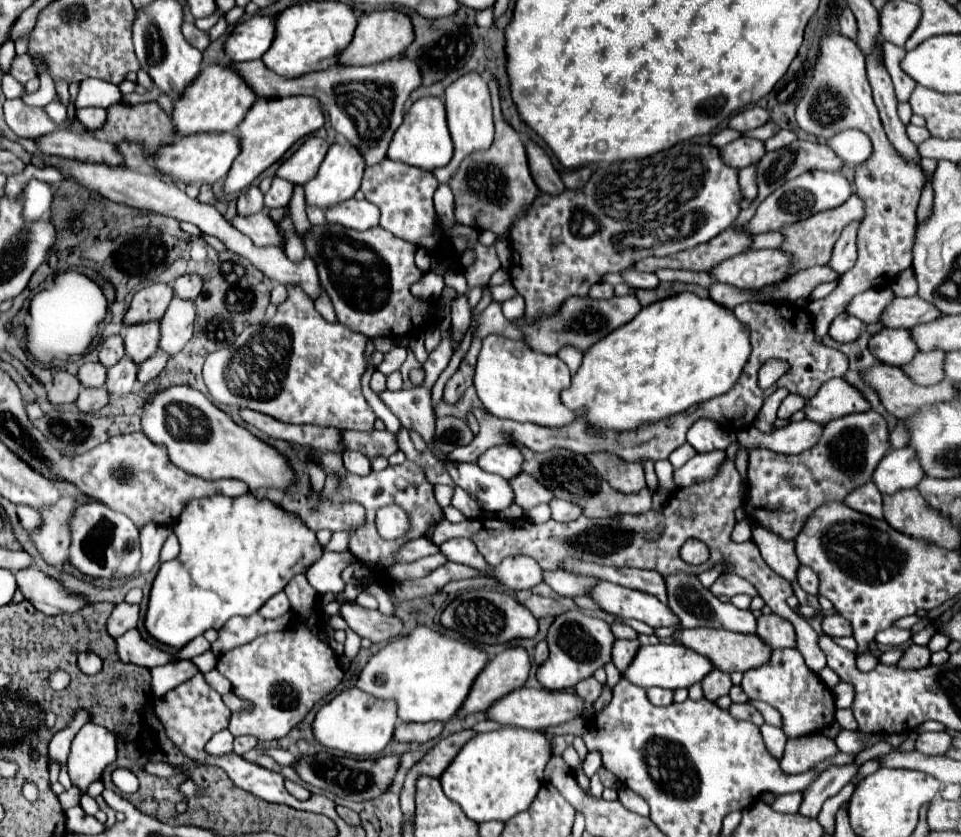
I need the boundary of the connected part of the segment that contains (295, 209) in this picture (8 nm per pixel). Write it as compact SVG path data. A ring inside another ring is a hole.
M295 186L289 207L295 228L303 235L307 234L311 223L307 218L304 190L301 186Z

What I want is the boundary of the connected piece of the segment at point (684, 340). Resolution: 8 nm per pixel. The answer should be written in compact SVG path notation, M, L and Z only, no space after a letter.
M683 291L643 307L633 321L597 341L583 355L583 365L573 375L571 387L561 393L561 401L569 409L585 407L585 421L601 431L629 431L637 429L641 423L665 419L691 405L729 393L737 385L749 355L749 327L733 315L733 309L709 297Z

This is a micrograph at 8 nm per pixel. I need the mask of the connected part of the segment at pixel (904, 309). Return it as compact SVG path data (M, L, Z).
M919 295L915 297L897 297L891 305L889 311L885 311L885 319L881 323L885 327L903 327L903 329L913 329L915 325L921 323L931 323L943 317L943 313L933 305L921 299Z

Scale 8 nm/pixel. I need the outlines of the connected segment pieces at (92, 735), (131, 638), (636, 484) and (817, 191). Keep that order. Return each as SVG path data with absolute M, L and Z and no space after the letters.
M83 725L81 731L75 735L67 771L71 783L81 791L87 793L87 787L101 777L101 771L115 759L115 735L99 725Z
M137 629L127 631L125 635L117 637L117 651L121 655L121 661L137 663L137 665L143 665L149 669L177 661L177 653L151 645L147 639L141 637L141 633Z
M599 451L599 453L587 453L585 455L589 463L597 469L605 481L623 493L637 493L639 489L645 487L645 475L641 463L629 463L623 461L617 455L611 455L609 451Z
M813 171L813 173L803 173L791 181L787 181L785 185L781 185L777 191L773 191L759 207L755 217L747 223L749 231L753 231L753 235L765 233L765 231L779 231L785 225L793 225L797 221L803 221L815 213L833 209L843 205L849 197L851 197L853 189L851 183L841 175L841 173L825 173L825 171Z

